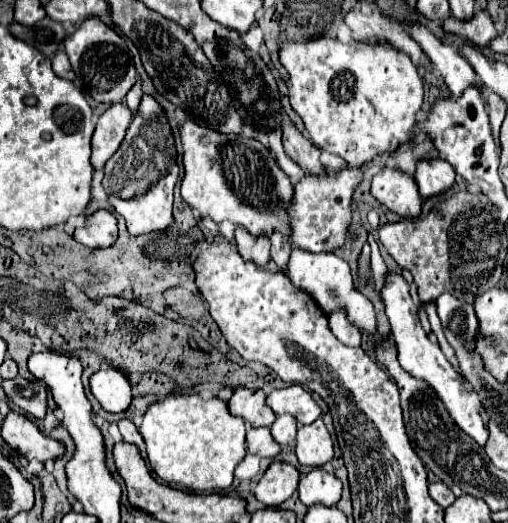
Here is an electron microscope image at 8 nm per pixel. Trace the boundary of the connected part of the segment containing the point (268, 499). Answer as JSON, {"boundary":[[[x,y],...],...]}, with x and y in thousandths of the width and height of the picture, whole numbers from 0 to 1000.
{"boundary":[[[535,883],[512,914],[512,922],[504,925],[500,945],[520,967],[551,967],[583,941],[587,914],[591,902],[575,887]]]}

